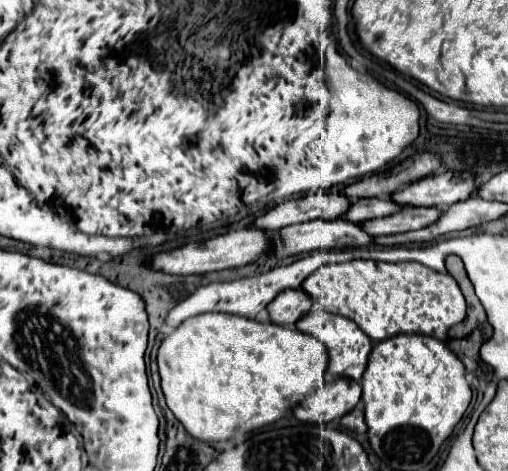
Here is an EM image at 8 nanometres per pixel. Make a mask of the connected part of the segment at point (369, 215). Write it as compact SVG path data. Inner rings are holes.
M359 199L355 201L349 211L345 213L347 221L355 221L355 223L365 223L369 219L377 219L377 217L385 217L385 215L393 215L395 211L399 211L401 205L391 201L391 199Z

